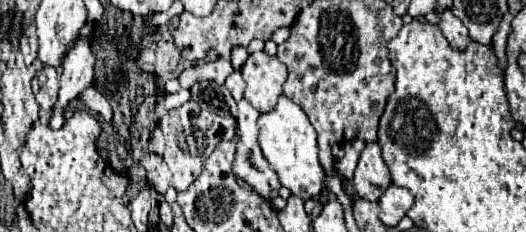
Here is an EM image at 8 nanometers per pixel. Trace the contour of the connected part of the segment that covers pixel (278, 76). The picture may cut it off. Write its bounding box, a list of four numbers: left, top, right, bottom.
[241,51,287,113]

